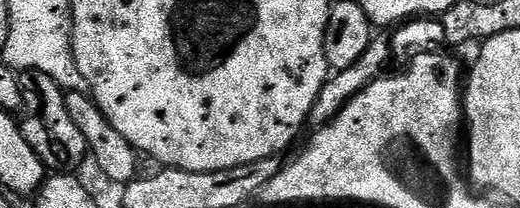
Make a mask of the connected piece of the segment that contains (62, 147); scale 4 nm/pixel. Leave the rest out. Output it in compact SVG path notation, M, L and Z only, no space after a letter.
M31 69L18 73L18 82L24 102L26 121L21 122L22 133L28 139L32 151L46 164L47 170L55 173L74 173L88 154L80 127L72 123L66 106L66 93L48 75Z

